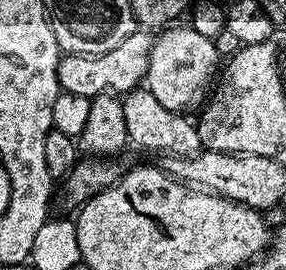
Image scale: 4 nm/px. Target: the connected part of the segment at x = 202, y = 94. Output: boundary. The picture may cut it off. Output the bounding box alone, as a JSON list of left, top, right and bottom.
[144,27,220,115]

